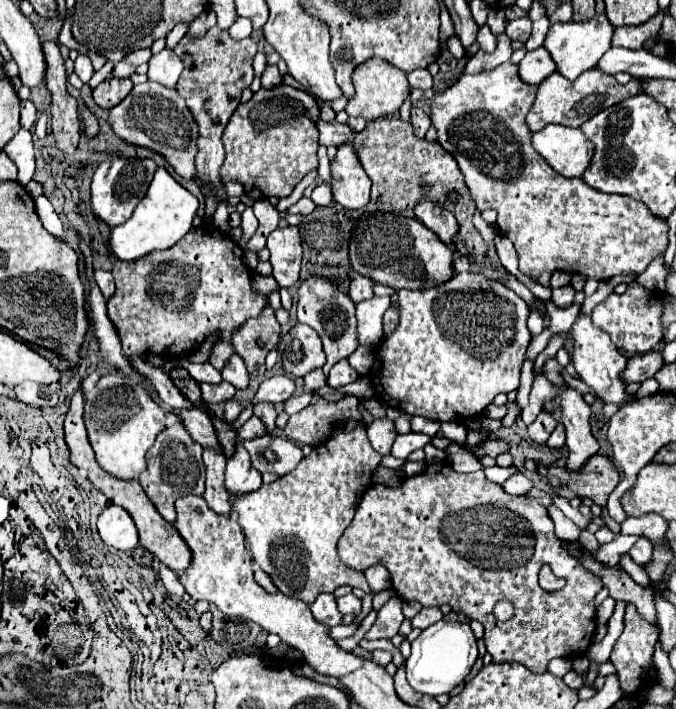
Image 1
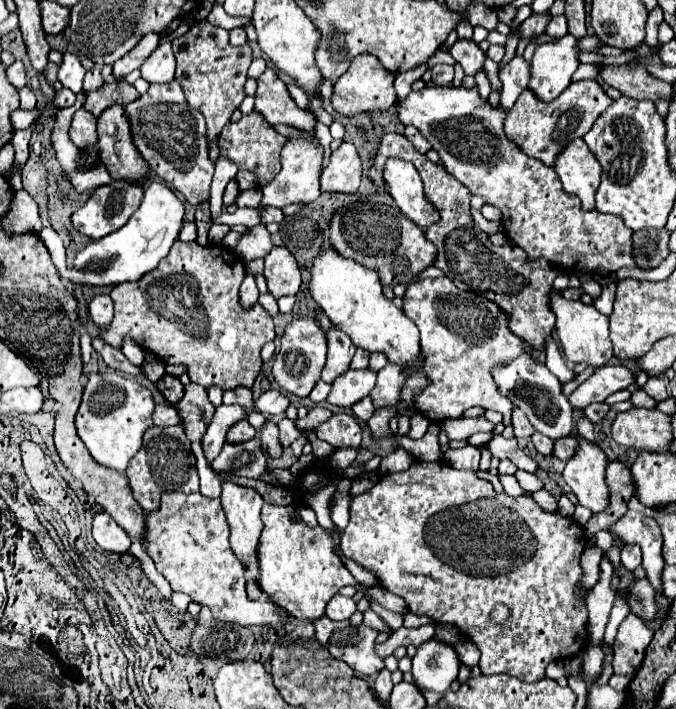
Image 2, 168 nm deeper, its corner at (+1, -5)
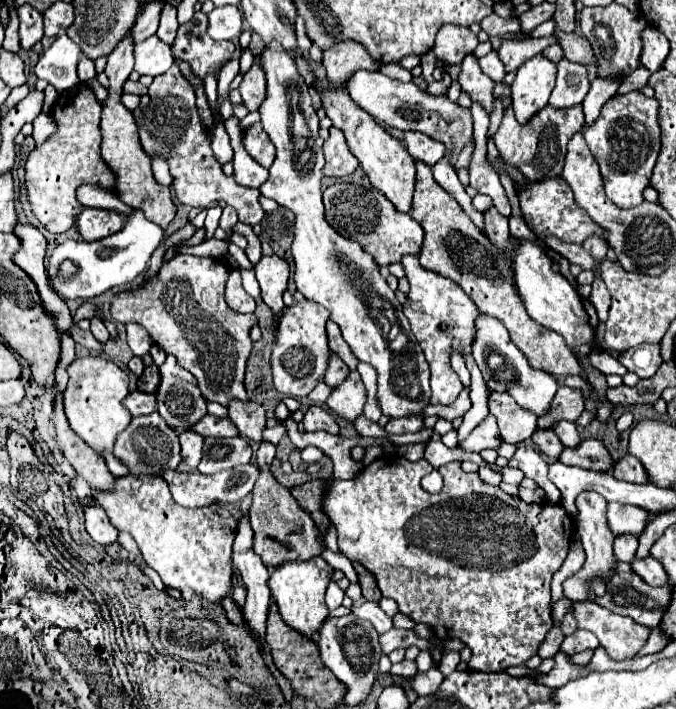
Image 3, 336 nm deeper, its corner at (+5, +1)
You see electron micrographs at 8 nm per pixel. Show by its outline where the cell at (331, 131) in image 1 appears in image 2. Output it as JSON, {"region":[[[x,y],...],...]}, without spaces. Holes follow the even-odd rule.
{"region":[[[266,68],[264,74],[256,80],[256,104],[254,110],[264,116],[268,124],[296,124],[296,128],[312,128],[314,130],[314,116],[306,110],[300,110],[294,100],[290,98],[286,84],[278,78],[272,68]]]}

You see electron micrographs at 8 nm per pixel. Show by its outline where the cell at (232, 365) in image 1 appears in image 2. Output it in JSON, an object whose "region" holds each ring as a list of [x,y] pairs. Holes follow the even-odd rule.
{"region":[[[236,388],[236,392],[226,392],[226,394],[224,394],[224,404],[238,404],[238,406],[242,406],[248,414],[252,414],[252,412],[254,412],[252,390],[248,390],[248,388]]]}

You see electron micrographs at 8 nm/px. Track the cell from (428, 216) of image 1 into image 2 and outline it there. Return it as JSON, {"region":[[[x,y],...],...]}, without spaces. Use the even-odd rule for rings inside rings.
{"region":[[[388,158],[382,170],[382,178],[388,186],[390,196],[396,200],[396,206],[414,224],[426,228],[428,224],[434,224],[434,220],[438,220],[432,204],[424,200],[420,174],[416,172],[412,162],[400,158]]]}

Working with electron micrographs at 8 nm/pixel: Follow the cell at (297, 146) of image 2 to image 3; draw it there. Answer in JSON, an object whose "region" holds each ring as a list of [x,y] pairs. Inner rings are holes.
{"region":[[[276,42],[268,44],[260,58],[262,68],[266,70],[268,92],[258,112],[262,116],[260,122],[264,132],[276,146],[276,160],[270,166],[270,178],[260,186],[260,192],[296,214],[292,244],[296,264],[294,282],[308,300],[322,304],[330,312],[330,320],[340,326],[342,338],[348,342],[354,356],[378,370],[378,404],[382,414],[390,418],[422,414],[422,408],[430,402],[430,370],[420,344],[414,340],[410,322],[402,312],[402,304],[396,300],[394,290],[386,284],[372,256],[366,254],[358,242],[336,234],[324,218],[320,192],[324,140],[318,134],[318,116],[312,108],[308,86],[304,78],[300,78],[290,54]],[[396,334],[406,336],[406,344],[400,350],[390,348]],[[414,384],[420,386],[420,394],[410,398]]]}

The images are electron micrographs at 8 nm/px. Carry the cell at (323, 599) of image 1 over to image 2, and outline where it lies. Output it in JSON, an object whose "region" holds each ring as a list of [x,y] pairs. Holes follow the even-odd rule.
{"region":[[[322,616],[314,622],[314,636],[332,658],[344,660],[356,676],[372,676],[384,668],[384,660],[376,654],[376,628],[354,626],[348,620],[334,622]]]}

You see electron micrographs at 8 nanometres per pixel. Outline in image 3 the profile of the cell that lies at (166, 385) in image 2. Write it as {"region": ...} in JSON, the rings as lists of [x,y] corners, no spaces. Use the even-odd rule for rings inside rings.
{"region":[[[152,364],[152,366],[148,366],[146,370],[144,370],[144,374],[138,378],[138,388],[142,390],[142,392],[152,392],[154,394],[154,390],[160,386],[160,372],[158,372],[158,366],[156,364]]]}

